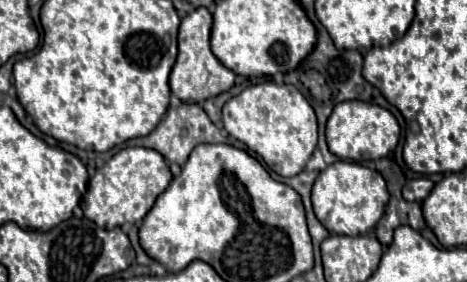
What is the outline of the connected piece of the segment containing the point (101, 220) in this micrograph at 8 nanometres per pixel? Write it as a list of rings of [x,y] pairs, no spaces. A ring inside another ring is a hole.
[[[126,147],[118,151],[88,183],[88,191],[82,197],[84,215],[102,229],[114,229],[124,223],[138,223],[152,209],[156,197],[170,185],[172,173],[166,159],[146,147]]]

